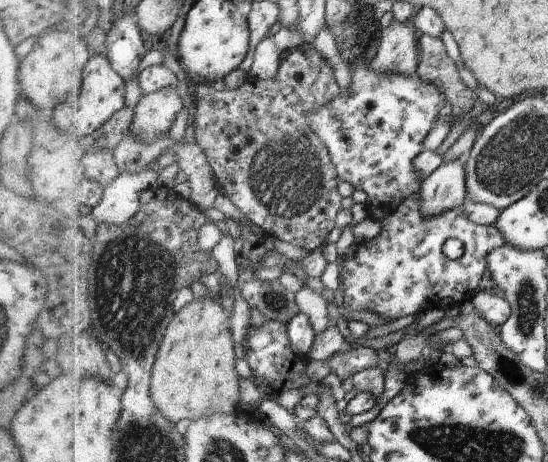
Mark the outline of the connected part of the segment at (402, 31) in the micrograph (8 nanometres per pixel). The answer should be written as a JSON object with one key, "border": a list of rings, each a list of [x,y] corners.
{"border":[[[395,19],[395,22],[392,26],[386,29],[382,29],[382,36],[380,36],[380,46],[378,46],[378,52],[369,66],[372,70],[378,70],[378,72],[402,72],[402,74],[416,75],[417,65],[419,64],[419,53],[418,53],[418,44],[419,40],[415,36],[416,28],[414,26],[405,26],[404,23],[400,23]]]}

